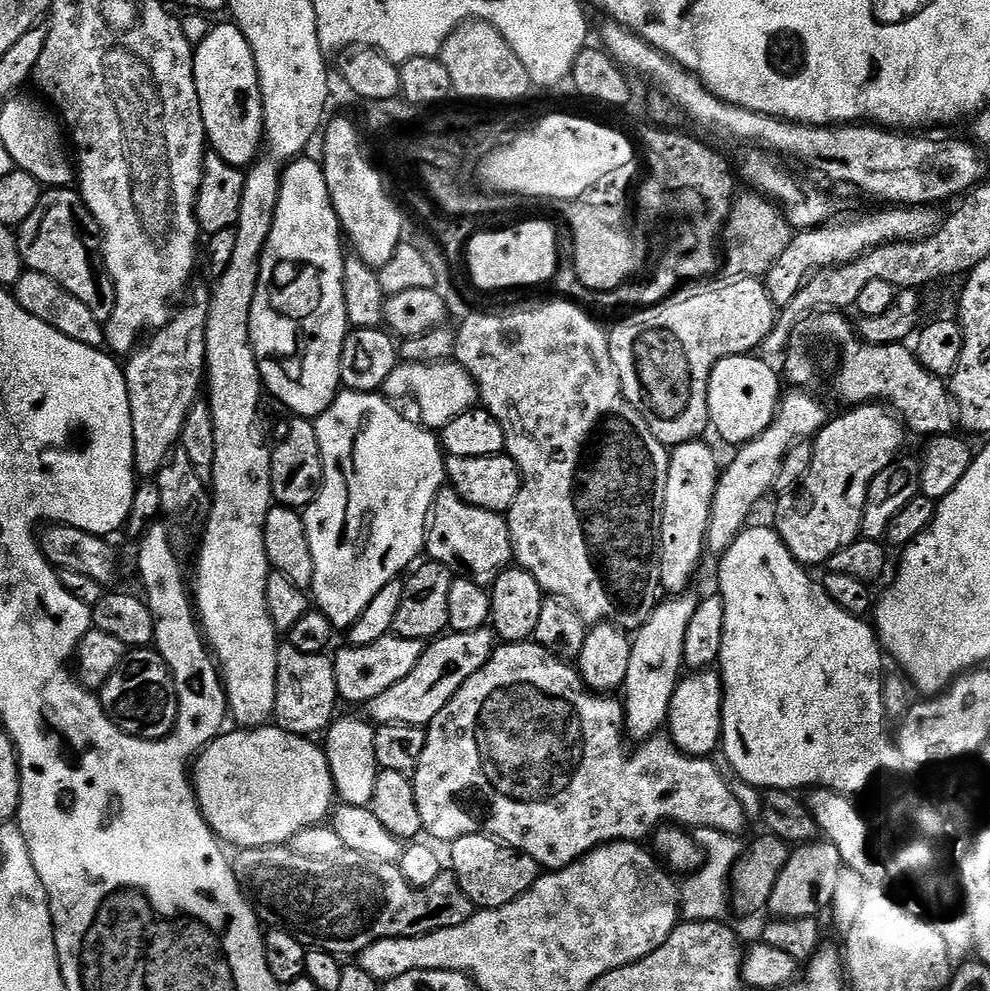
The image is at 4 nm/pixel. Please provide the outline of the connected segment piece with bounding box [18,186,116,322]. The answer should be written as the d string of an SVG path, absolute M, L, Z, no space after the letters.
M49 187L38 206L34 206L34 214L20 224L18 235L20 253L31 271L54 278L78 302L86 302L101 322L111 318L116 305L116 283L106 266L104 234L75 187Z

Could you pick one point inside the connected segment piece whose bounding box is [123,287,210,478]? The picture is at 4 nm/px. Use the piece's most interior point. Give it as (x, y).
(163, 376)

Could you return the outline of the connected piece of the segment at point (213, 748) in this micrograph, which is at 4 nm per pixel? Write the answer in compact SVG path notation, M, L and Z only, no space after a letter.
M261 726L259 728L249 728L247 730L225 731L216 737L211 744L204 747L203 752L194 761L194 787L196 789L196 801L200 804L200 813L204 815L212 831L225 845L233 844L233 849L243 850L245 848L279 848L287 845L298 834L300 830L306 830L315 824L323 824L329 819L333 811L334 789L332 787L332 771L328 765L328 759L323 747L315 739L299 736L293 732L282 730L278 726Z

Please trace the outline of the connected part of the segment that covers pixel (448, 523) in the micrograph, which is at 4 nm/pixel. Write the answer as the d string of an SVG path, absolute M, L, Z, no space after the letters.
M450 486L441 488L440 493L436 495L436 506L432 510L427 530L427 555L432 555L429 557L435 563L452 569L453 573L473 580L476 584L492 585L498 578L498 574L513 563L512 538L507 519L501 513L482 510L478 506L466 502Z

